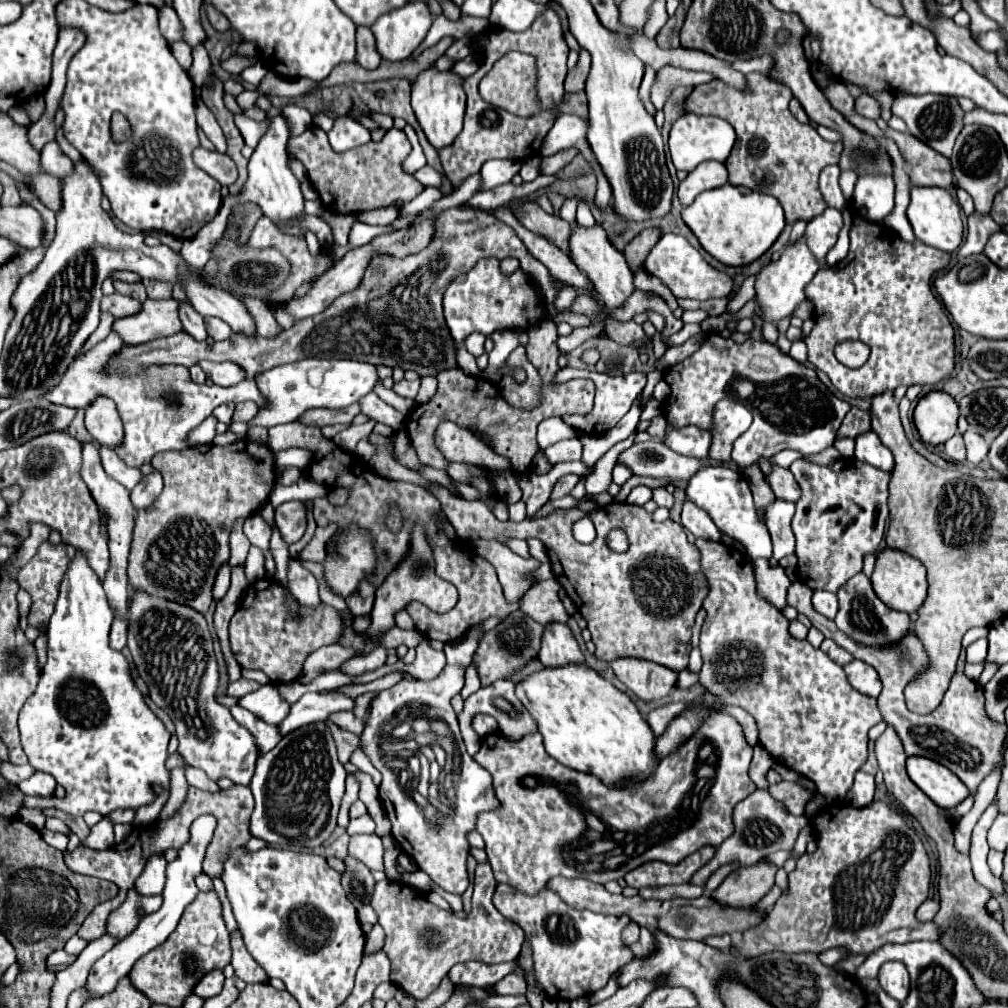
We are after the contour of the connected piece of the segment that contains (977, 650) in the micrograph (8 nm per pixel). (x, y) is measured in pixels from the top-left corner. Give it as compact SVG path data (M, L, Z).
M980 638L976 642L972 642L968 648L966 648L966 662L984 662L986 660L986 638Z

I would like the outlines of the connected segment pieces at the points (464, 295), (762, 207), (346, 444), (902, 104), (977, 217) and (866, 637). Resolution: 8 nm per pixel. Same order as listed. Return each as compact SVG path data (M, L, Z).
M482 258L470 272L458 276L444 292L444 318L448 322L450 334L458 344L464 344L464 340L480 332L484 336L492 336L494 332L504 332L504 330L528 330L532 326L538 326L546 318L546 302L542 300L540 288L534 286L534 280L518 268L510 276L502 274L500 270L500 260L498 258Z
M732 184L702 192L694 204L682 210L682 218L696 234L702 248L726 266L744 266L760 258L776 242L786 224L782 206L776 198Z
M370 419L361 425L352 424L348 429L338 433L332 440L340 449L352 453L359 440L372 433L376 423L375 420Z
M922 94L922 96L894 96L894 102L890 106L890 112L898 118L902 118L908 126L908 132L934 148L936 152L950 156L952 146L962 130L964 110L960 108L956 96L940 96L940 94Z
M980 212L970 214L968 216L968 236L966 236L966 242L958 250L958 258L966 258L970 254L982 252L988 238L998 230L1002 230L1002 226L996 224L990 218L990 214L980 214Z
M864 572L854 574L844 586L840 586L838 600L840 600L840 610L838 610L838 616L834 622L844 634L850 634L850 638L854 638L856 642L862 642L866 646L886 646L886 644L900 640L910 630L908 614L896 612L896 610L888 608L882 600L878 600L878 596L872 590L872 584Z

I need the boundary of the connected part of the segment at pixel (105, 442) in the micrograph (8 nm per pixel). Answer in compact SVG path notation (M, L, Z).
M98 398L94 406L86 408L86 428L92 438L102 446L116 448L124 440L122 420L114 402L110 402L108 398Z

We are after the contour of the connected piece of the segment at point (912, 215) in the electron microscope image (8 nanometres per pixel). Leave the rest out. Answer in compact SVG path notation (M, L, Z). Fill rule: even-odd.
M916 186L912 188L912 200L908 206L908 220L914 228L914 234L920 242L924 242L926 246L944 250L944 252L954 252L960 242L962 242L962 234L964 234L964 224L962 224L962 214L960 214L960 206L958 202L950 196L950 192L946 188L938 188L938 186Z

